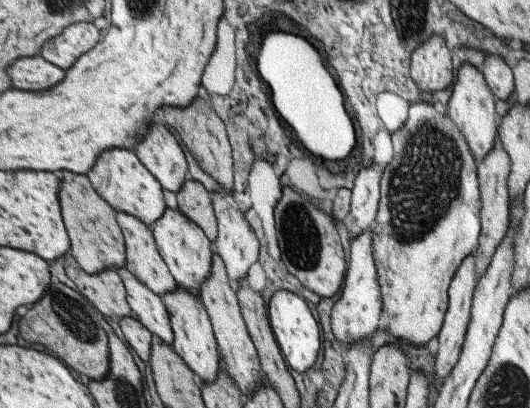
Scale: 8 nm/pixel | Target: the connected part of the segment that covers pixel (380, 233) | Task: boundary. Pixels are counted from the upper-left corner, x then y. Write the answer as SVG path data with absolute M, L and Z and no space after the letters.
M419 102L411 105L410 112L401 129L397 132L390 132L391 143L393 143L393 159L387 163L385 171L381 174L379 180L379 201L377 213L374 221L369 225L371 230L371 239L375 241L375 265L379 265L379 285L383 285L383 313L387 313L387 328L384 330L391 333L396 338L405 339L411 345L421 347L433 339L441 329L444 313L447 309L447 288L451 278L464 257L467 257L476 247L477 238L481 231L479 199L479 184L477 183L476 161L474 155L470 153L466 138L459 131L458 126L451 121L451 118L445 113L435 112L435 109L429 102Z

